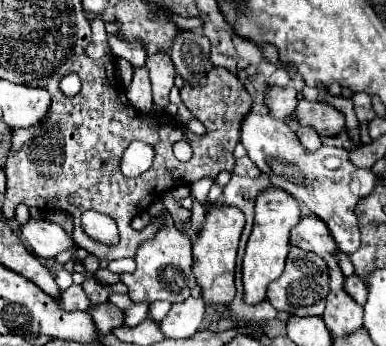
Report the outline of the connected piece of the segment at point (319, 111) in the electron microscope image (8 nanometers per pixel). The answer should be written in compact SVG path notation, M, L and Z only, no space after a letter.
M303 98L303 100L299 100L295 112L287 118L287 122L291 122L293 118L297 118L297 122L301 126L315 128L321 138L323 136L337 136L343 130L347 130L345 116L337 108L333 108L325 102L309 102Z

